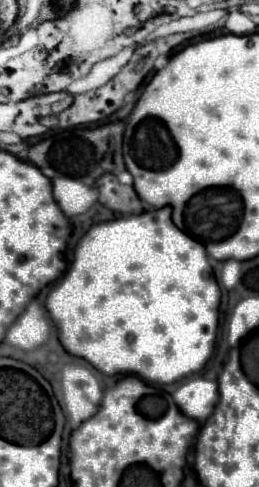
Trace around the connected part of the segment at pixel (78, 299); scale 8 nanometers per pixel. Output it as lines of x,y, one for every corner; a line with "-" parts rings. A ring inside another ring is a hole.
159,208
159,210
149,210
143,212
139,216
123,216
117,220
109,220
109,222
101,222
95,224
77,244
75,248
75,258
71,268
63,274
63,278
55,284
55,288
49,292
47,296
47,310
53,316
53,320
59,326
59,340
65,346
65,350
73,356
85,358
87,362
91,362
99,372
103,374
123,374
123,372
131,372
141,376
147,382
153,384
173,384
189,374
199,372
207,360
213,354
213,346
215,346
215,338
217,338
217,326
219,326
219,316
217,316
217,306
221,304
221,290
213,278
213,270
207,262
207,252
205,246
197,240
193,240
191,236
187,236
185,232
181,232
173,222
171,222
171,208

